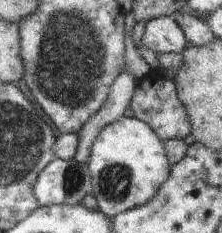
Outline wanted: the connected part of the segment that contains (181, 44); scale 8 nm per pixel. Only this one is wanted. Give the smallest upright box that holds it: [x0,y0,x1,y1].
[141,16,189,54]

